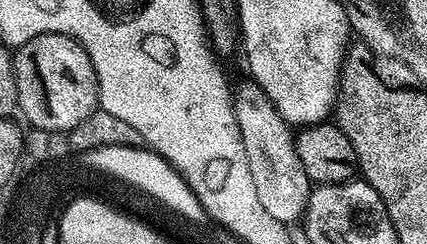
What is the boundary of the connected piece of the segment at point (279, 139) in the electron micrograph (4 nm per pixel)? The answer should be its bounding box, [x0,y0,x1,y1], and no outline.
[232,79,311,223]

